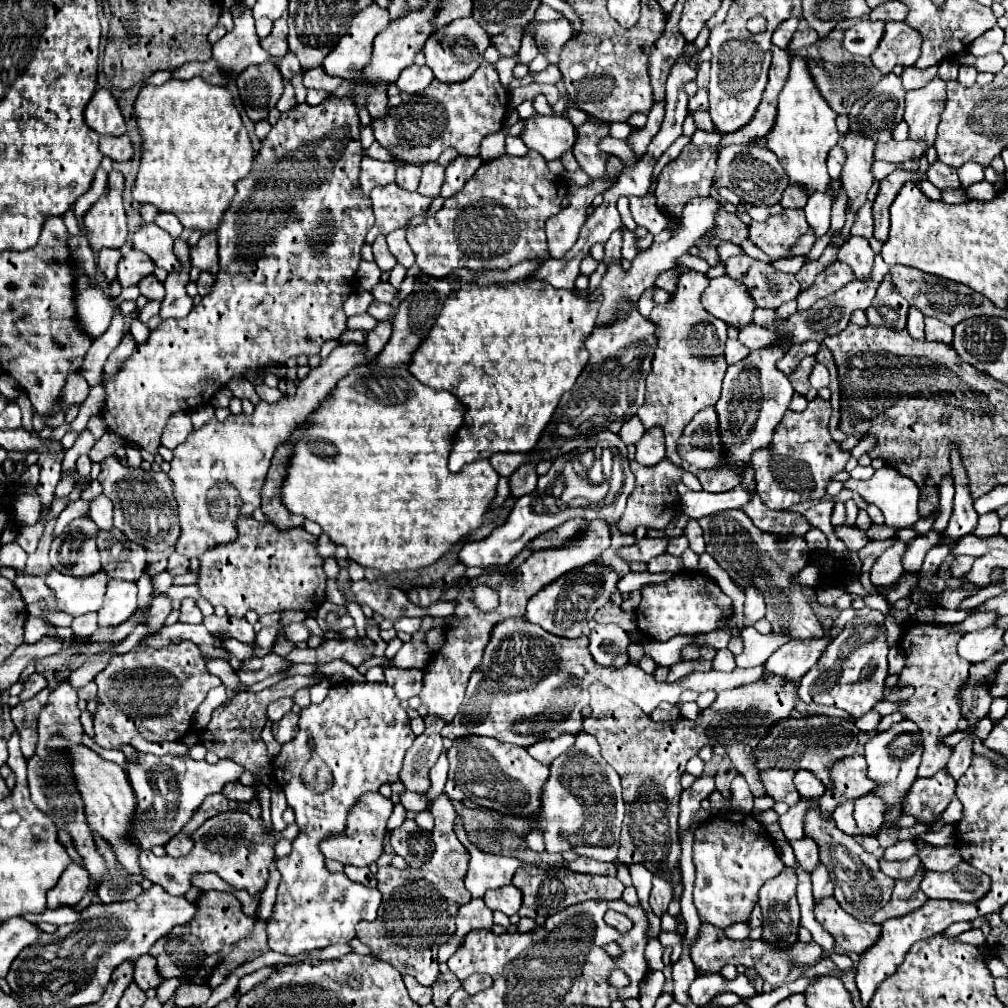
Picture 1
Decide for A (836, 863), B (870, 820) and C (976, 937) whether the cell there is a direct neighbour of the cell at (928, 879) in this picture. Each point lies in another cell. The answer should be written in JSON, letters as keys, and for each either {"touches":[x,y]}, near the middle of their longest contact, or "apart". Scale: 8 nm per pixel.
{"A":"apart","B":"apart","C":"apart"}

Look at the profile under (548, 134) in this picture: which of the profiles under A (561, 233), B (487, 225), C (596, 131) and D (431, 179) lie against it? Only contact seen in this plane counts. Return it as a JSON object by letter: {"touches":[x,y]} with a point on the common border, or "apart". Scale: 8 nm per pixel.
{"A":"apart","B":{"touches":[538,153]},"C":{"touches":[575,137]},"D":"apart"}

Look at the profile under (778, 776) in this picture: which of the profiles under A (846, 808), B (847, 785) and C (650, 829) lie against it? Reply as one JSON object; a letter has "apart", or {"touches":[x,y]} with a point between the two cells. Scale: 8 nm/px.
{"A":"apart","B":"apart","C":{"touches":[761,782]}}

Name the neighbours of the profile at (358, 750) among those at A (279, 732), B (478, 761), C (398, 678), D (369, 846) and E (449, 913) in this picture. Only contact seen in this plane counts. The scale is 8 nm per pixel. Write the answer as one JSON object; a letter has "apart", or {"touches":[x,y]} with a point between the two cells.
{"A":{"touches":[296,733]},"B":"apart","C":{"touches":[394,691]},"D":{"touches":[345,824]},"E":{"touches":[376,913]}}

